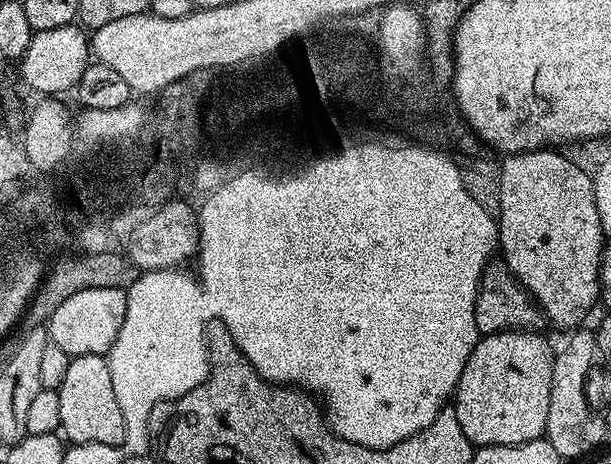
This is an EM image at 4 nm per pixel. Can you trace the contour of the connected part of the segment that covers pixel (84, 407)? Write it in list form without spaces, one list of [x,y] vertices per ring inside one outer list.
[[[80,355],[65,362],[62,383],[57,390],[58,421],[65,440],[71,446],[87,447],[121,446],[126,440],[124,415],[120,415],[120,403],[116,403],[116,391],[112,391],[110,362],[103,355]]]

